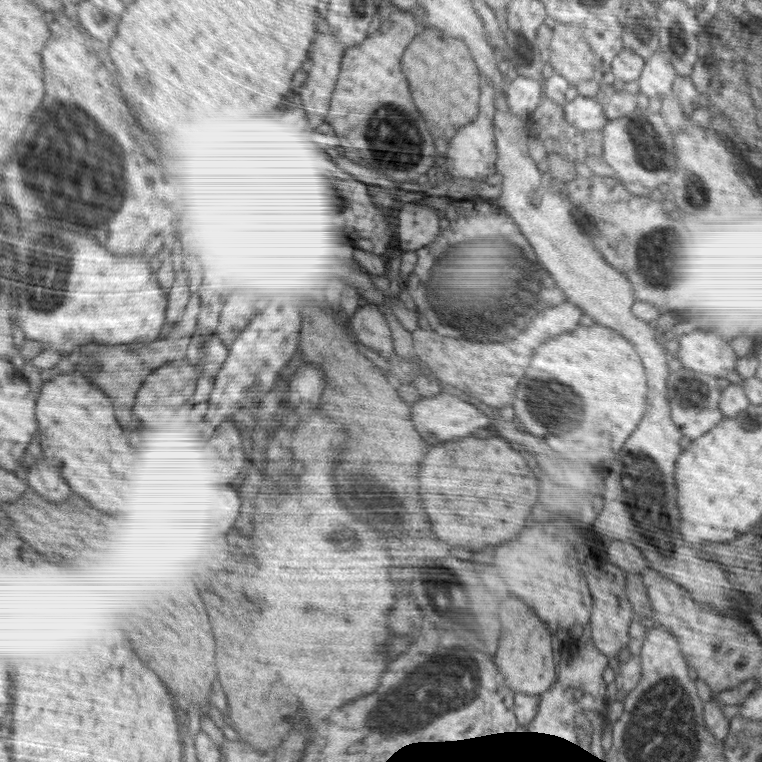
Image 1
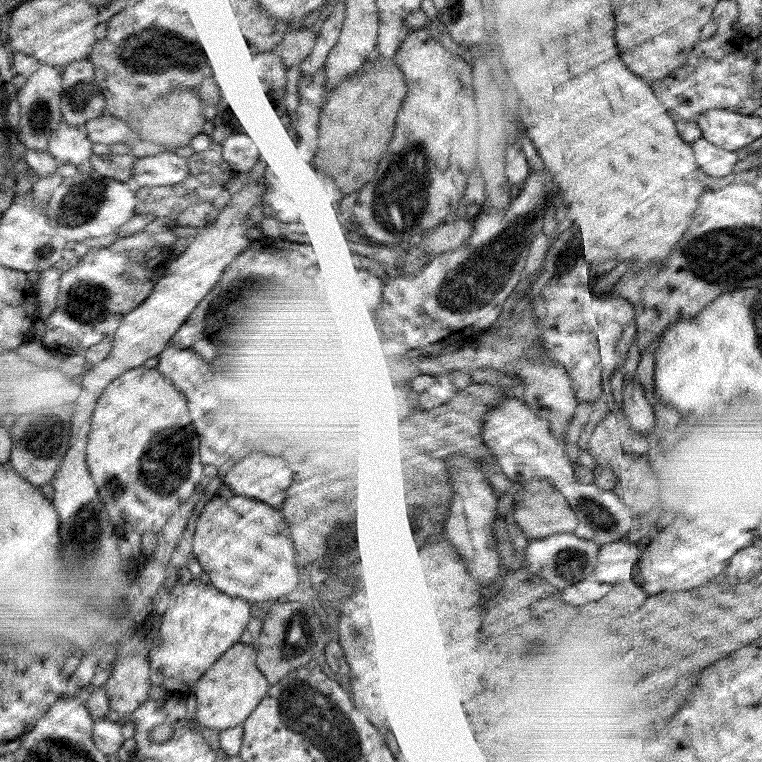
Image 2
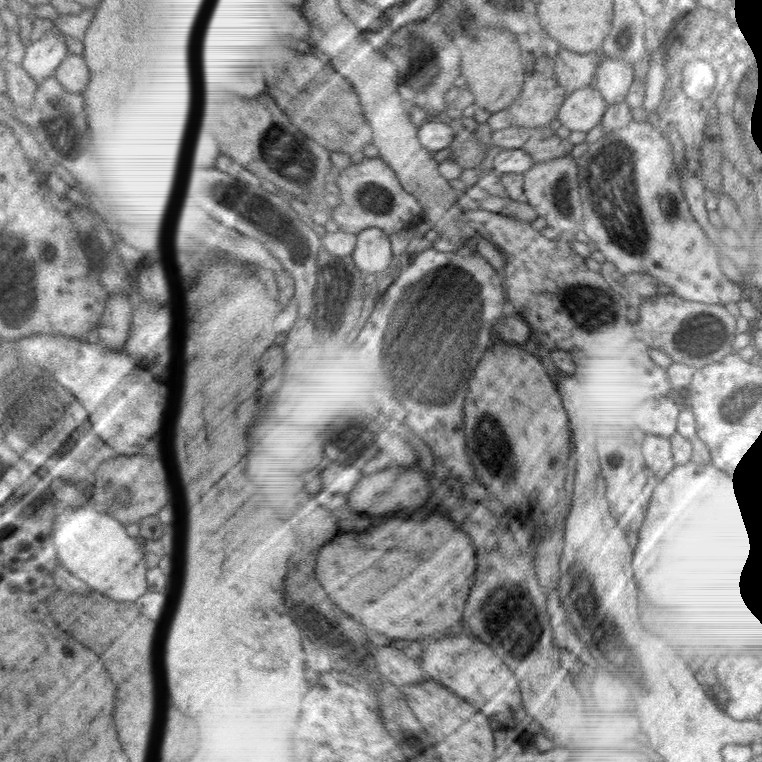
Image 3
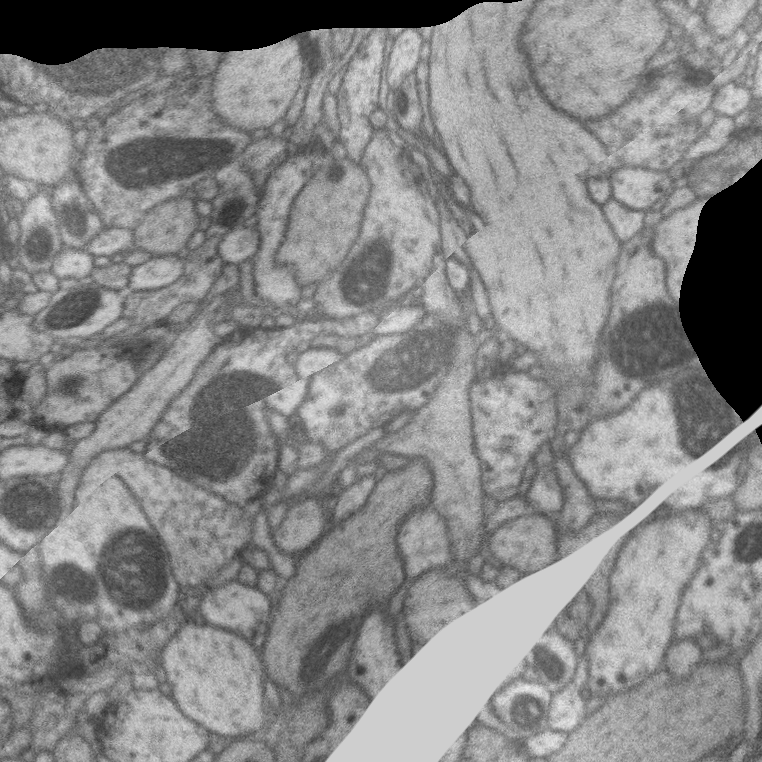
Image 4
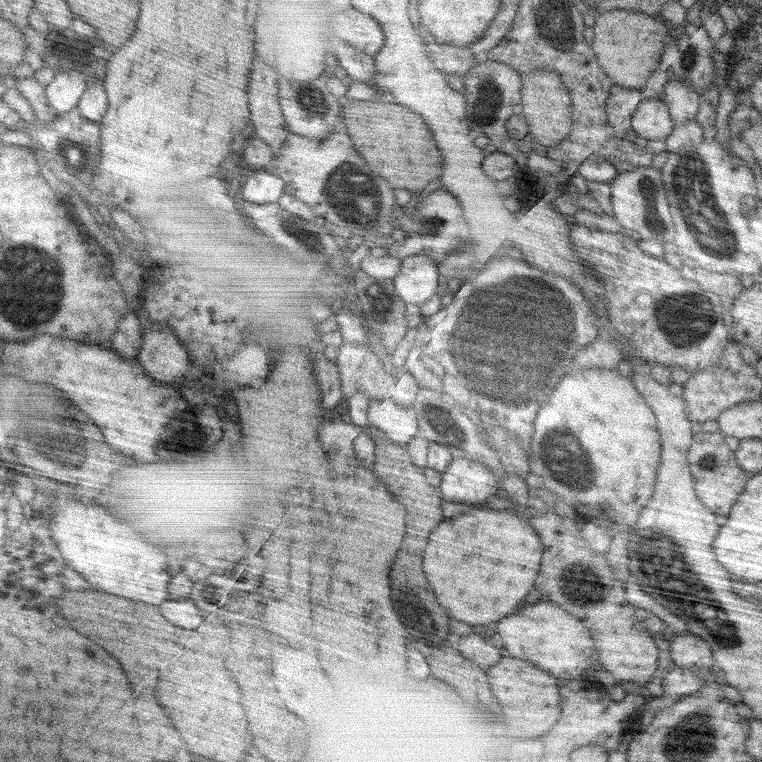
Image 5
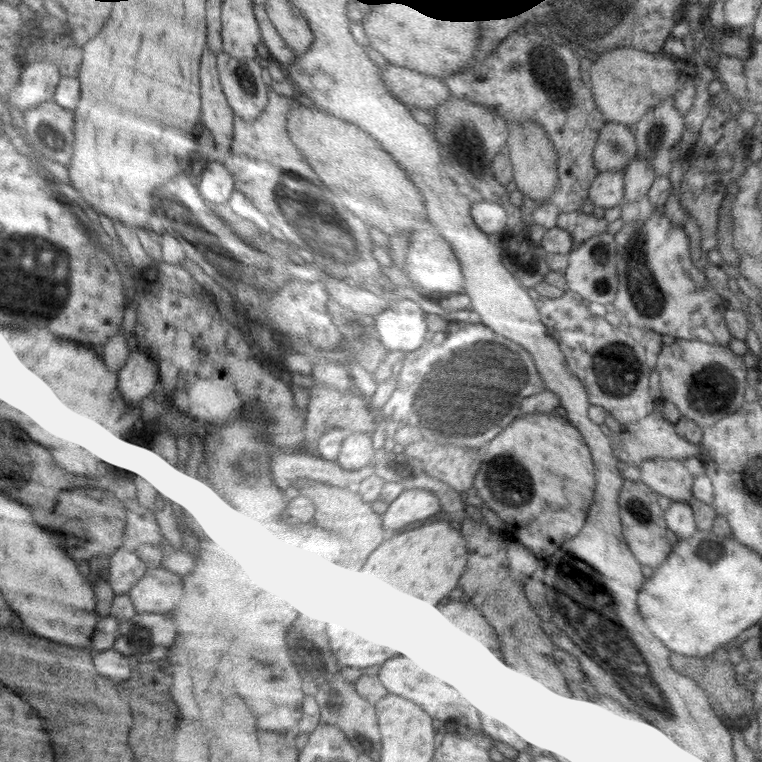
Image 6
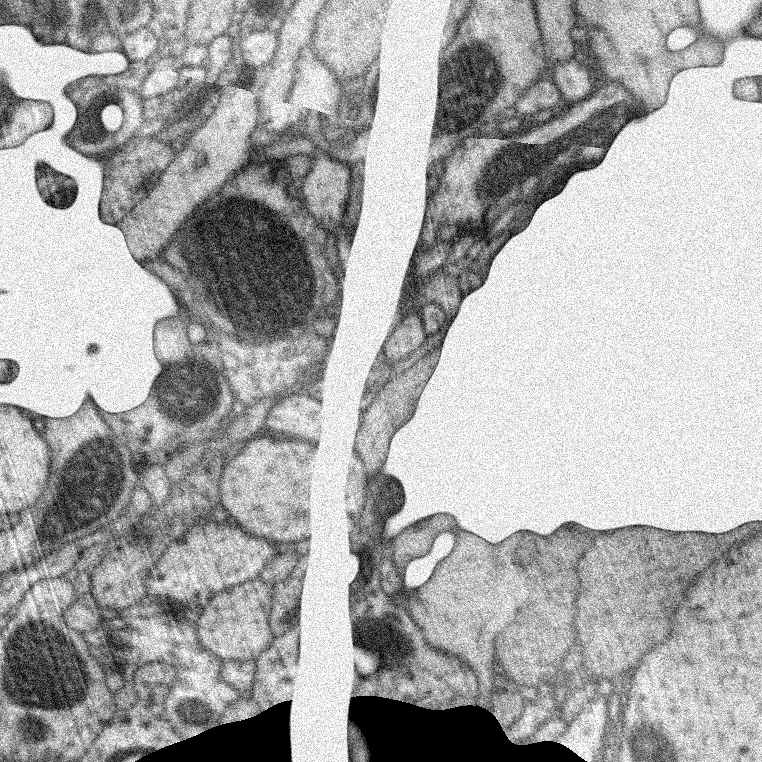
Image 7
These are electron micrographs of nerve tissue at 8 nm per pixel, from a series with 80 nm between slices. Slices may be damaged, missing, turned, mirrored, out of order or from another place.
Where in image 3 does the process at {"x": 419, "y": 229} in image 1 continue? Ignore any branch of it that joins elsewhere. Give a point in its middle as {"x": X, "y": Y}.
{"x": 373, "y": 251}

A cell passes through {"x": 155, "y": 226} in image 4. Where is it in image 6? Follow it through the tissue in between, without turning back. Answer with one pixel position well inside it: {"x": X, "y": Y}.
{"x": 535, "y": 164}

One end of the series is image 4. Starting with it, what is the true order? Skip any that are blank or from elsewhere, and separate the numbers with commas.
4, 2, 1, 7, 6, 5, 3

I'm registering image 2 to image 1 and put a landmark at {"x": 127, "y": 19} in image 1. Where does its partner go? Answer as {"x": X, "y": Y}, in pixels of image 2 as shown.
{"x": 683, "y": 152}

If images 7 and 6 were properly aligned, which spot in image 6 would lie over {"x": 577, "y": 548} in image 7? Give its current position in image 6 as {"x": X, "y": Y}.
{"x": 129, "y": 697}

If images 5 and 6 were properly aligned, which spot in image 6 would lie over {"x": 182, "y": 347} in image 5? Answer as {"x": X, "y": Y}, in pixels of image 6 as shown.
{"x": 160, "y": 360}

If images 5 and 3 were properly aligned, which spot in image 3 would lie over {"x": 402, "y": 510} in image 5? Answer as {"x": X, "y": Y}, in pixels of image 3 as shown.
{"x": 289, "y": 526}

